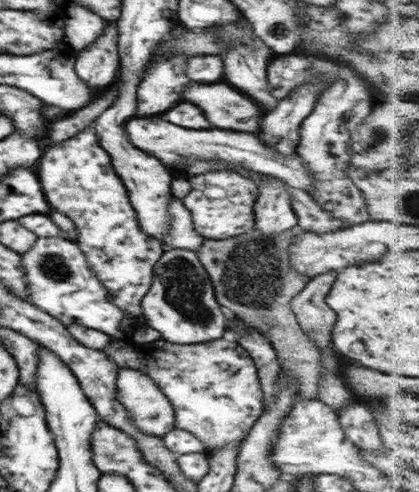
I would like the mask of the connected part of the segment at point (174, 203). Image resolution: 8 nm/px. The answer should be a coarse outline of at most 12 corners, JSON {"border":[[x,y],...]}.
{"border":[[172,195],[167,211],[170,249],[198,253],[204,237],[195,231],[182,198]]}

